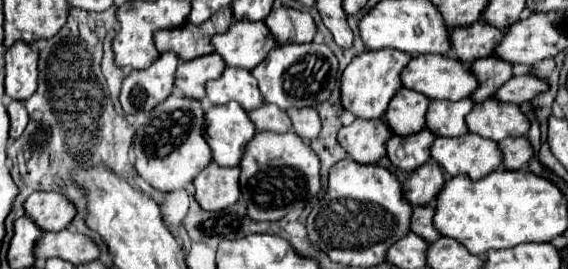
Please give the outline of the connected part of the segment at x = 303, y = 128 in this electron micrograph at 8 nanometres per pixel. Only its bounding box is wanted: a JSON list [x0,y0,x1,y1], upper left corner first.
[286,108,322,142]

